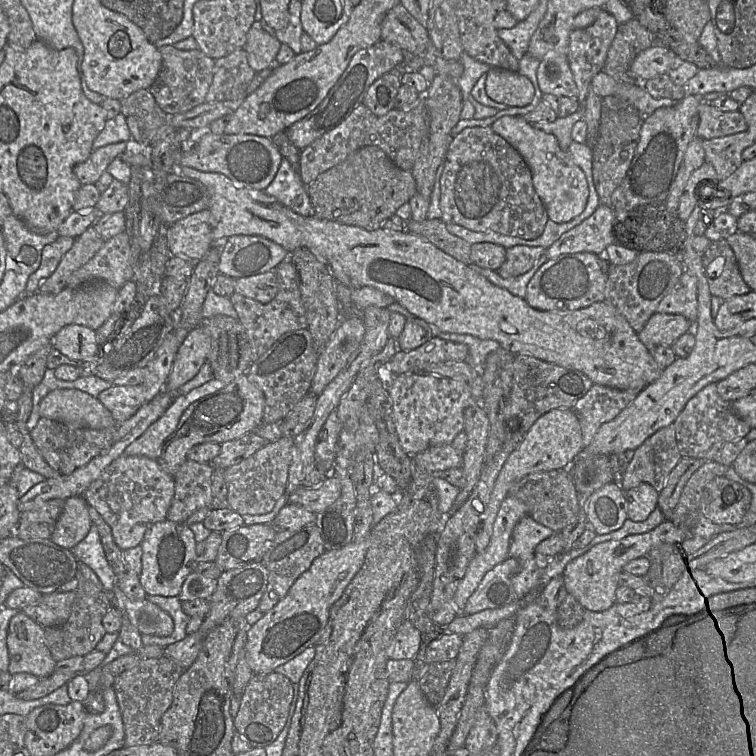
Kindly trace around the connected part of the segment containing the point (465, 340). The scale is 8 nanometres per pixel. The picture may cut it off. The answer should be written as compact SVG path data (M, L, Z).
M425 320L424 323L429 327L433 337L465 344L469 350L466 362L475 369L482 369L487 356L500 348L500 344L495 340L480 339L469 334L446 333L432 323Z

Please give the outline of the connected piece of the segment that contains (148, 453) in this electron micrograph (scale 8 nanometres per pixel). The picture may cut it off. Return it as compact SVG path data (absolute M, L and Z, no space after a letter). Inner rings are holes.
M213 378L200 387L191 390L187 394L177 393L174 401L165 413L146 431L133 441L124 451L126 456L145 456L150 459L157 459L161 448L166 440L176 429L184 411L194 402L202 397L211 395L227 384Z

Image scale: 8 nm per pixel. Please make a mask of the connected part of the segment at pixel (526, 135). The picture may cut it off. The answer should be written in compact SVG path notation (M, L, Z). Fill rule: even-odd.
M520 115L502 116L492 127L493 131L509 142L525 160L532 173L534 188L552 221L566 223L584 211L589 198L586 176L570 153L560 148L554 135L534 128Z

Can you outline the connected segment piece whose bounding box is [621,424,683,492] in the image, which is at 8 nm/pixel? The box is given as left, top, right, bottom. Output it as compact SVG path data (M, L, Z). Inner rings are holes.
M674 425L661 428L634 450L621 489L627 491L641 483L648 483L660 492L682 457Z

